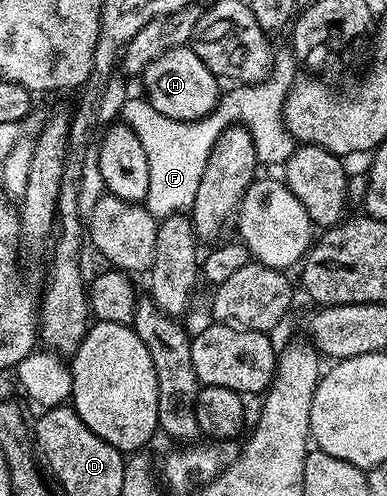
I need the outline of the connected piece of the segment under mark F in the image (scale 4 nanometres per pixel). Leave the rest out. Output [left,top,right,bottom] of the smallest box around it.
[122,47,297,221]

